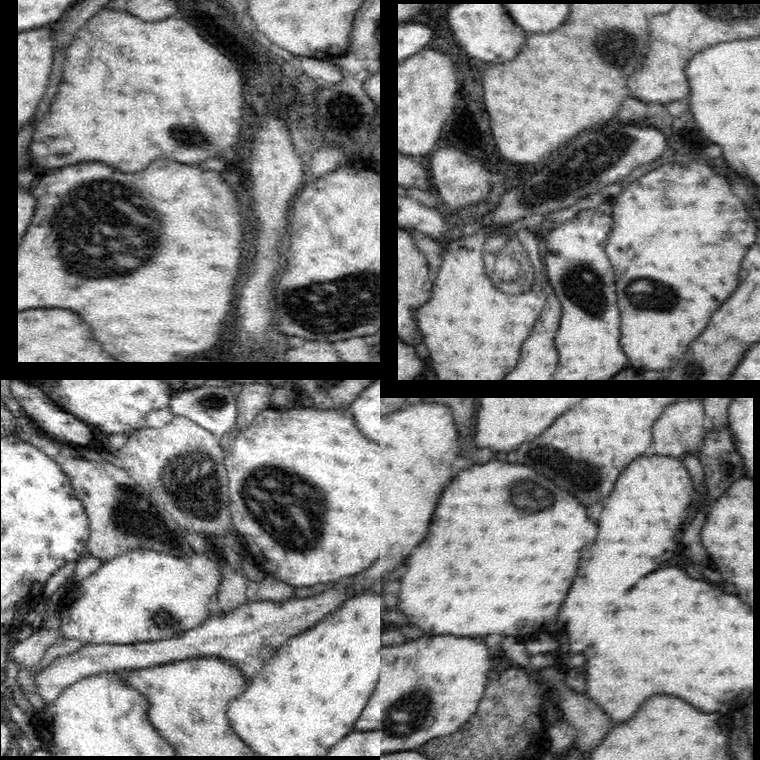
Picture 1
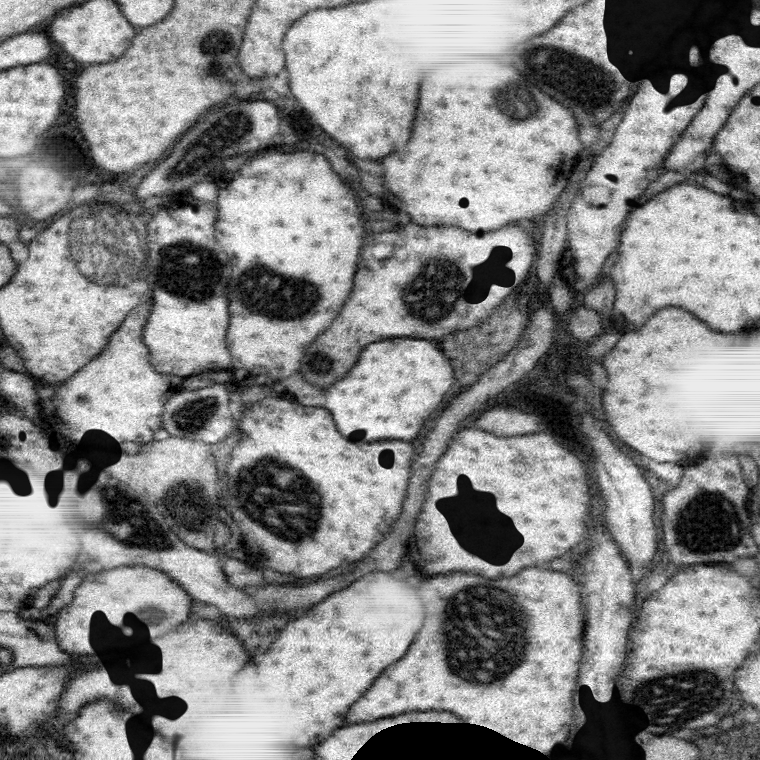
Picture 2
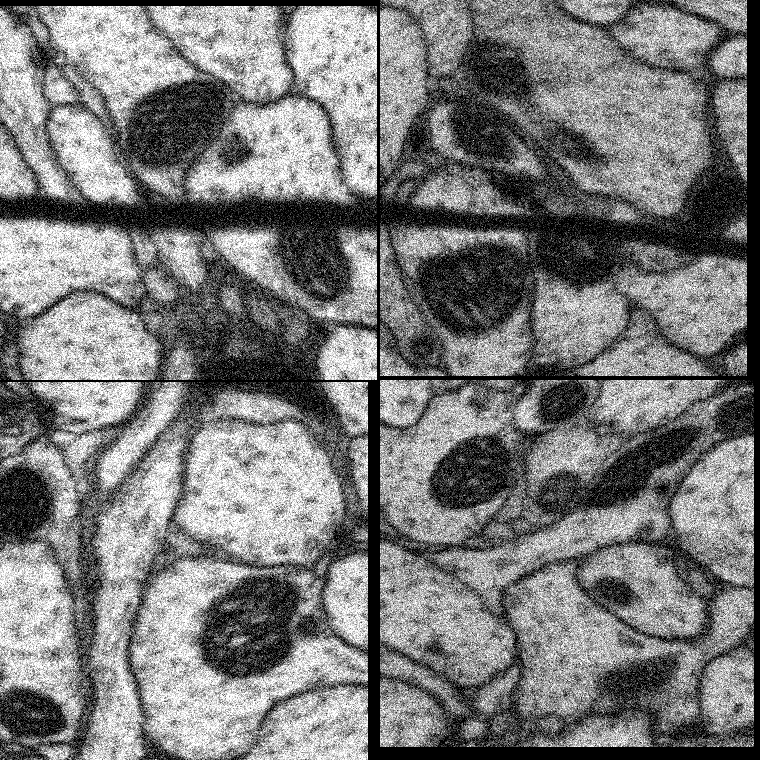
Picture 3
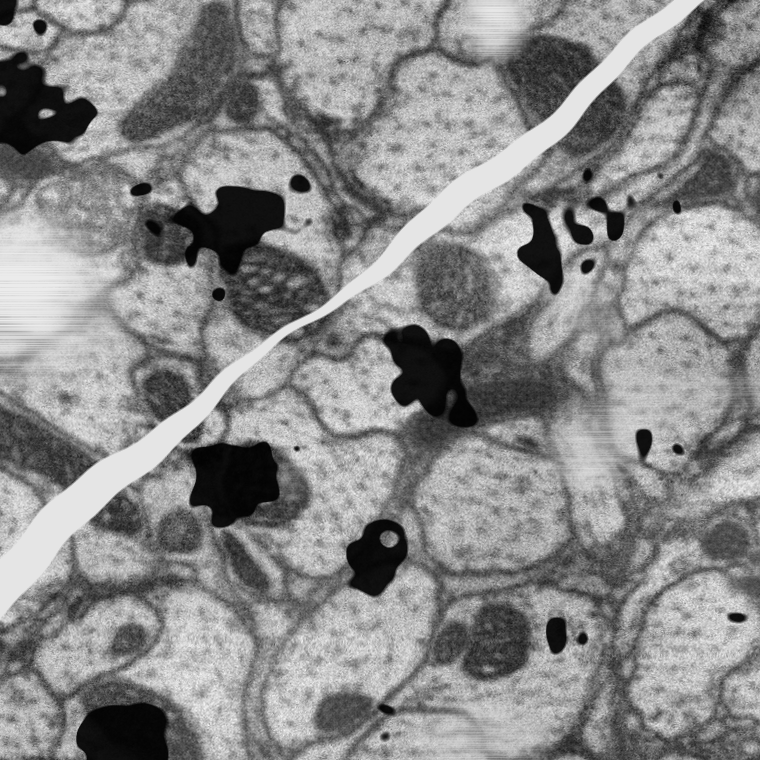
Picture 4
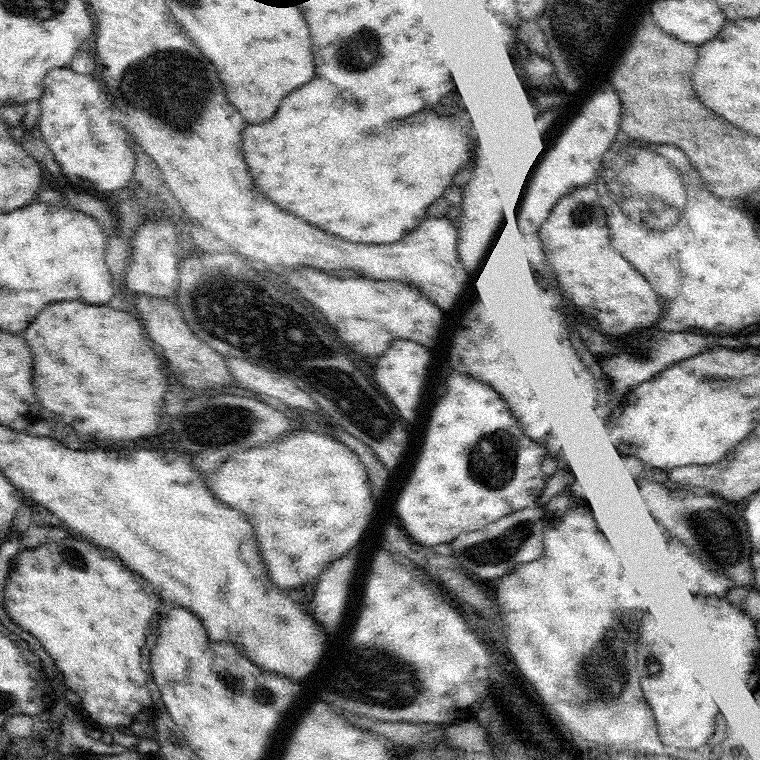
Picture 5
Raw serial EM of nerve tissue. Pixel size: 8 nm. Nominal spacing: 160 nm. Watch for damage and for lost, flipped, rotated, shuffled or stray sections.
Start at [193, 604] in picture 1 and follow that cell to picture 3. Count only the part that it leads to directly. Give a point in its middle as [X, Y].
[640, 587]

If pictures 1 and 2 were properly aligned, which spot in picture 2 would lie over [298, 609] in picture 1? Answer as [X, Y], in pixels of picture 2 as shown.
[299, 600]

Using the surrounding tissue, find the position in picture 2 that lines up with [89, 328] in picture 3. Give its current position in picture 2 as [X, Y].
[663, 342]

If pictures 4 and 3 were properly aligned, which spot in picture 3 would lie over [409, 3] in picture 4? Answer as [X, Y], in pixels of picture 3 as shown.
[320, 41]

